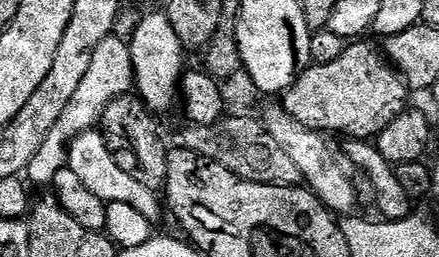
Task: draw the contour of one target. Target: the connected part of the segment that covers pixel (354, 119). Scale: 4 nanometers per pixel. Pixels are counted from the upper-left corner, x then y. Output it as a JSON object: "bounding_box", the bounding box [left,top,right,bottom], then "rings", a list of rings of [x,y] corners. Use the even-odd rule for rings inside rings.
{"bounding_box":[284,42,408,142],"rings":[[[366,42],[351,43],[344,50],[344,54],[340,54],[340,58],[336,58],[336,62],[311,63],[310,67],[298,77],[297,82],[284,94],[285,115],[314,132],[323,134],[335,132],[336,135],[342,136],[341,138],[370,142],[377,138],[397,116],[407,111],[408,89],[405,80],[398,75],[393,64],[380,51],[379,45],[377,48],[374,44],[362,43]]]}

